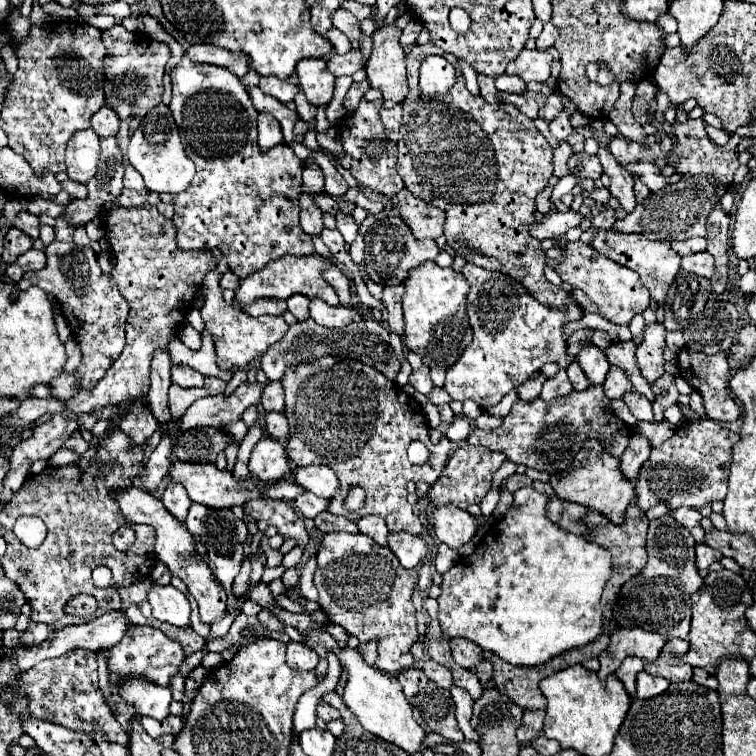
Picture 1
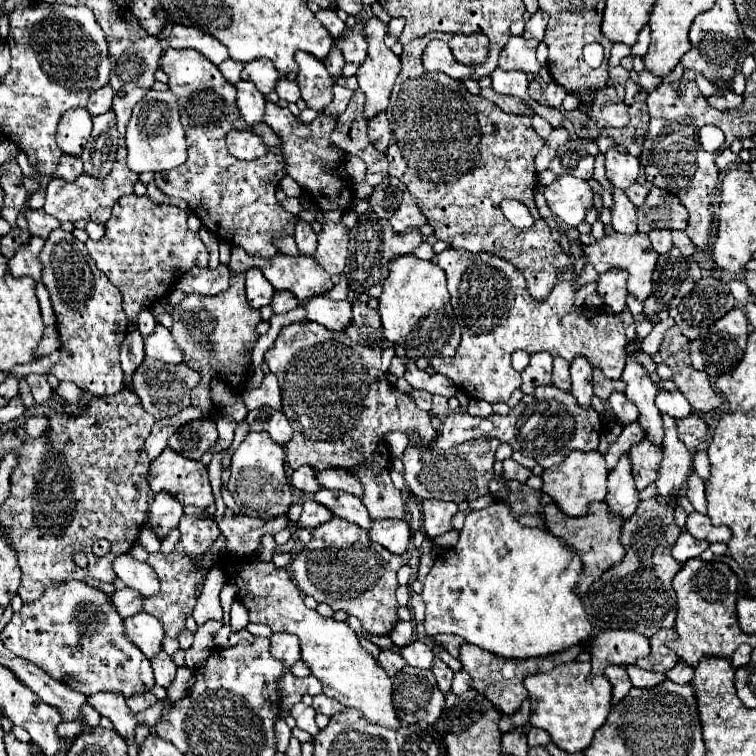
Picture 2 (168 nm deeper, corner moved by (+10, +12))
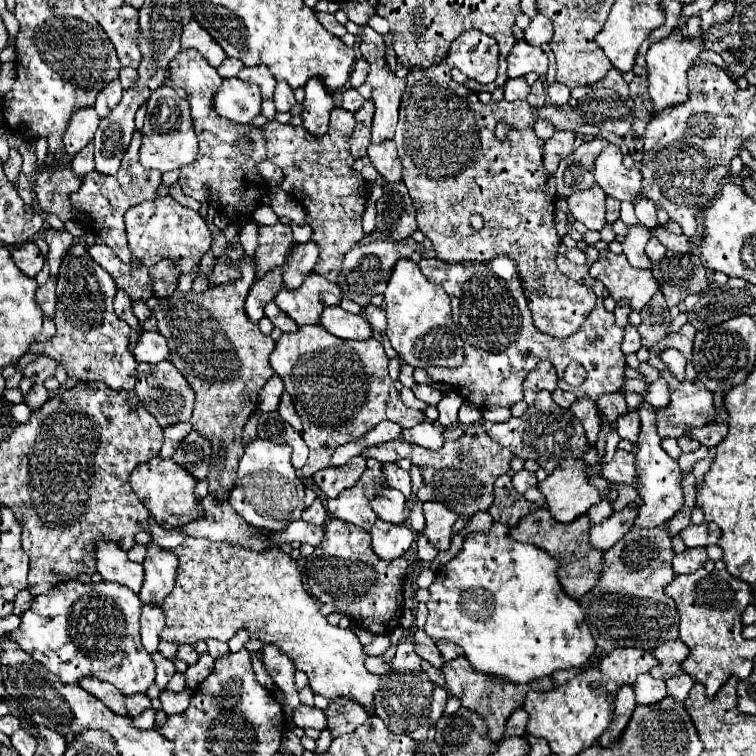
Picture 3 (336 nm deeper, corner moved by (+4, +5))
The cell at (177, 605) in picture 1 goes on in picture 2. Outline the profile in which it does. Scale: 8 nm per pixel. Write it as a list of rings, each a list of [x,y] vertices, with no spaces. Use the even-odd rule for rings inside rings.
[[[120,554],[114,558],[112,568],[116,572],[116,576],[128,586],[138,590],[142,596],[150,598],[154,596],[156,590],[160,590],[160,582],[156,572],[150,568],[148,562],[140,562],[134,560],[130,554]]]

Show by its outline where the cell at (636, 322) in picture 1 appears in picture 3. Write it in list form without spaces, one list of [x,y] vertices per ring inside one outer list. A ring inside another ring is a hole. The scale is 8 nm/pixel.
[[[628,323],[628,325],[624,327],[624,331],[626,331],[624,341],[622,341],[622,351],[624,351],[624,355],[636,353],[636,351],[640,349],[640,333],[638,333],[638,329]]]

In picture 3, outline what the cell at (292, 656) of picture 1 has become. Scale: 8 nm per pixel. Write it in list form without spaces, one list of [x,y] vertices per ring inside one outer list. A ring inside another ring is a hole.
[[[264,645],[262,661],[264,661],[266,669],[270,671],[274,683],[284,691],[284,695],[286,695],[286,715],[290,717],[294,707],[300,705],[298,691],[294,687],[294,673],[296,673],[294,661],[274,645]]]

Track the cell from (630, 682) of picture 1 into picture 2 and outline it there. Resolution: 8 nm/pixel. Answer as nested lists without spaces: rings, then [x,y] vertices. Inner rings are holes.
[[[612,664],[612,666],[606,668],[604,674],[612,684],[612,704],[618,704],[628,694],[628,690],[632,688],[632,684],[628,680],[628,674],[626,674],[626,668],[620,668],[620,666]]]

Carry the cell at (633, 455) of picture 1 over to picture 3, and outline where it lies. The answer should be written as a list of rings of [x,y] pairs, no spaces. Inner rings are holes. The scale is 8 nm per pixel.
[[[628,503],[622,511],[612,513],[602,523],[590,529],[590,545],[600,551],[610,549],[618,539],[622,539],[634,525],[634,503]]]

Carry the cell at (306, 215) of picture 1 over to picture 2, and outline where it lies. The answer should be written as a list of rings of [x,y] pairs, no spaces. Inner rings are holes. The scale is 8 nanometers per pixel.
[[[298,220],[294,230],[294,240],[302,256],[312,256],[316,252],[316,234],[308,222]]]

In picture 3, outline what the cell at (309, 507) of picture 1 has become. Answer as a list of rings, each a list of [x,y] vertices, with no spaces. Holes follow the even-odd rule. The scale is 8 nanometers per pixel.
[[[368,459],[368,467],[362,479],[352,489],[342,491],[336,499],[328,499],[328,513],[336,519],[370,531],[370,527],[376,523],[376,513],[370,509],[368,501],[382,483],[386,485],[386,481],[382,479],[382,463],[376,459]]]

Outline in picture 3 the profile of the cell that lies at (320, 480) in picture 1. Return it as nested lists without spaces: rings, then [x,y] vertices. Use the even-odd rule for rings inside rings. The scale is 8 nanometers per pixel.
[[[380,487],[380,491],[370,501],[370,507],[378,515],[378,519],[402,525],[406,521],[406,499],[404,495],[394,487]]]

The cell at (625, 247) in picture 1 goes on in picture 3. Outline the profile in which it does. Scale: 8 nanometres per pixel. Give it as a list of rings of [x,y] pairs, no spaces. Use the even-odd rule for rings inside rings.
[[[610,249],[600,251],[600,257],[590,265],[590,275],[602,281],[614,299],[630,299],[634,311],[642,311],[658,291],[650,269],[636,269],[628,263],[624,253],[616,255]]]

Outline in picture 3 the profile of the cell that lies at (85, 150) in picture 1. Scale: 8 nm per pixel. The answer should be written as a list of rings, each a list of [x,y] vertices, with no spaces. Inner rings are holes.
[[[94,107],[74,111],[74,115],[70,119],[70,125],[66,127],[66,133],[62,137],[66,153],[70,157],[76,155],[82,147],[86,147],[94,139],[94,131],[98,129],[98,121],[100,119],[98,119]]]

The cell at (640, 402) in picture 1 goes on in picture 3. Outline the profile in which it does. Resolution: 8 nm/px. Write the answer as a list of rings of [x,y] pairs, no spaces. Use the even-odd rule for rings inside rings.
[[[628,411],[624,415],[618,417],[616,421],[616,429],[618,429],[618,435],[630,443],[636,443],[638,439],[638,433],[640,433],[640,417],[636,411]]]

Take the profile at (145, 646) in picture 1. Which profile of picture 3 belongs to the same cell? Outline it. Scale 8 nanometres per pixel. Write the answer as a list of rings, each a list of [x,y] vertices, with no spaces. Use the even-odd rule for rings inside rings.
[[[142,605],[142,615],[140,615],[140,637],[144,649],[152,655],[158,651],[160,643],[160,631],[164,627],[164,613],[156,605]]]

